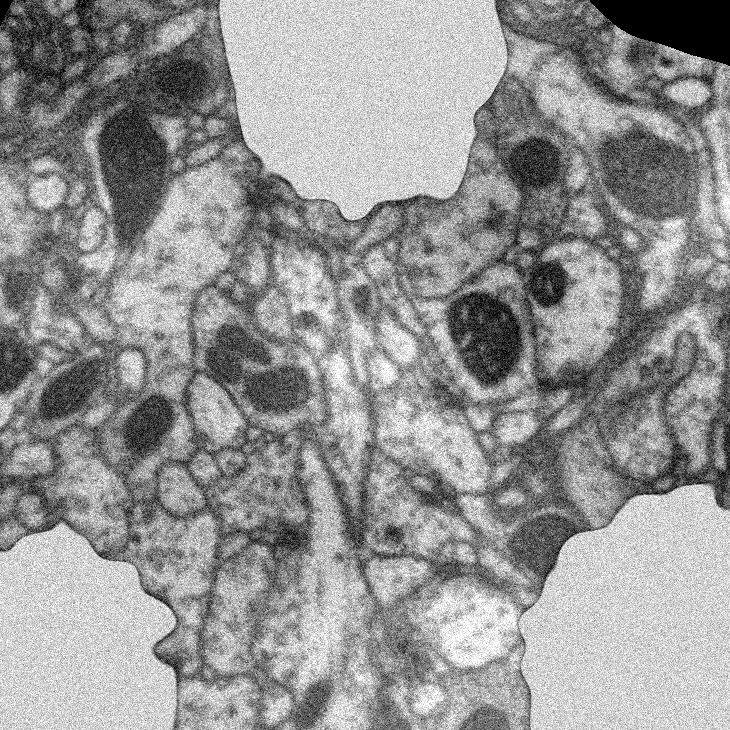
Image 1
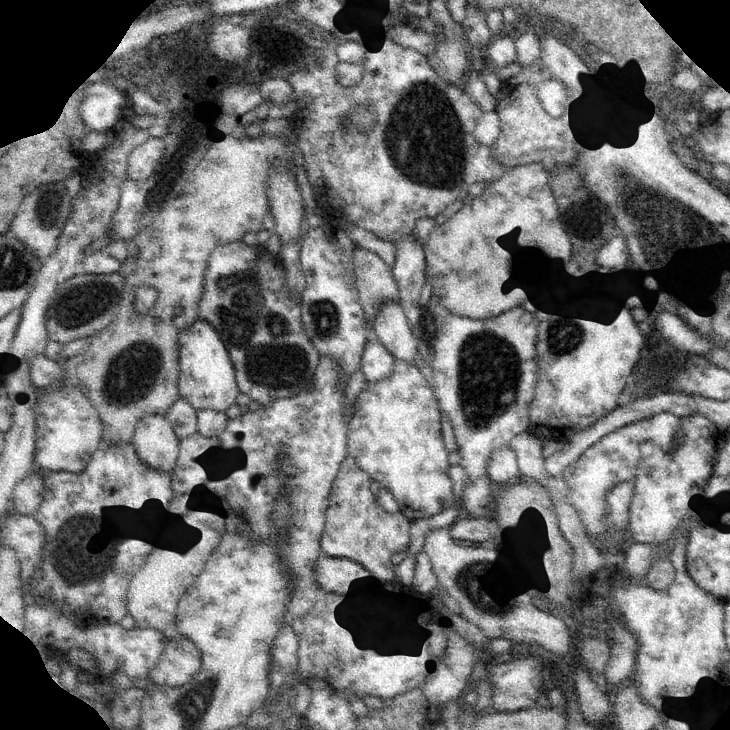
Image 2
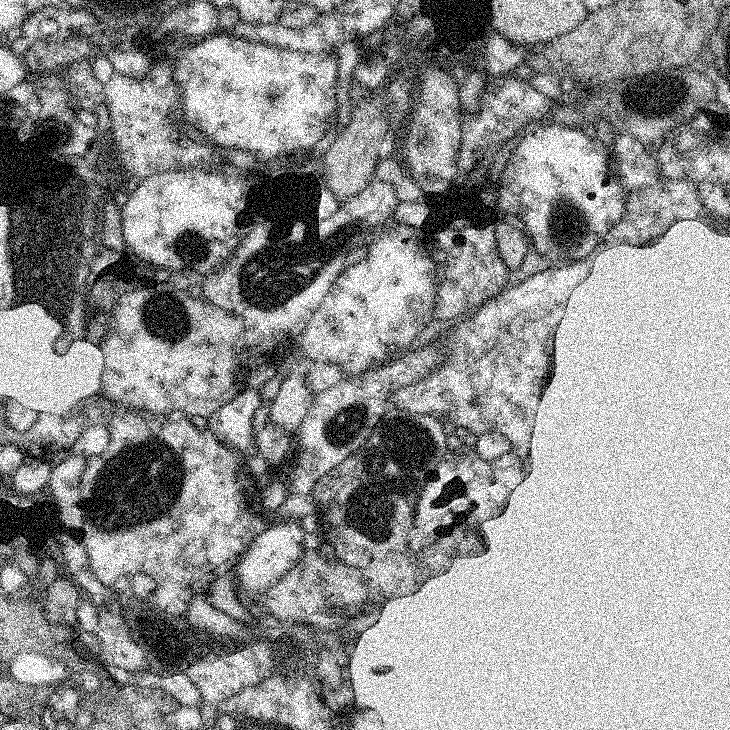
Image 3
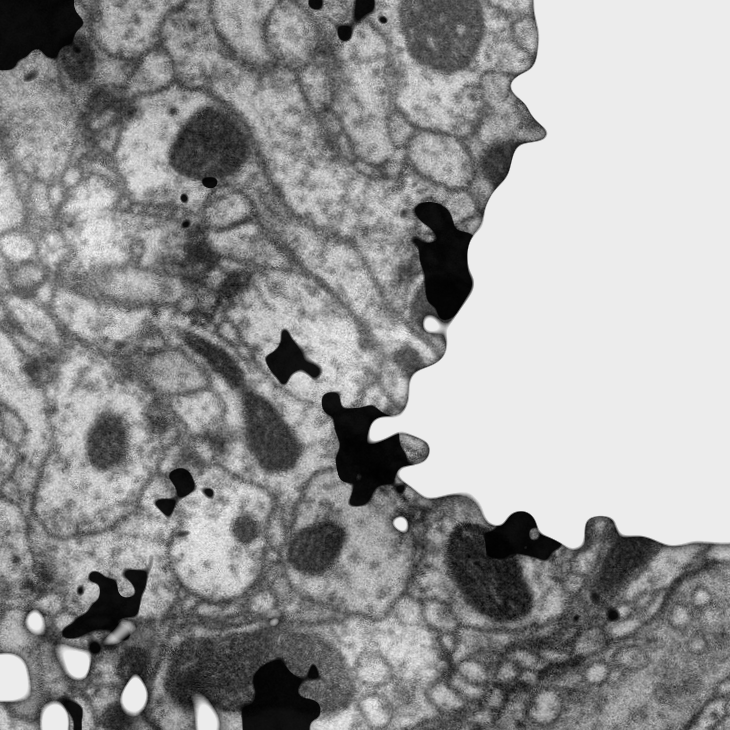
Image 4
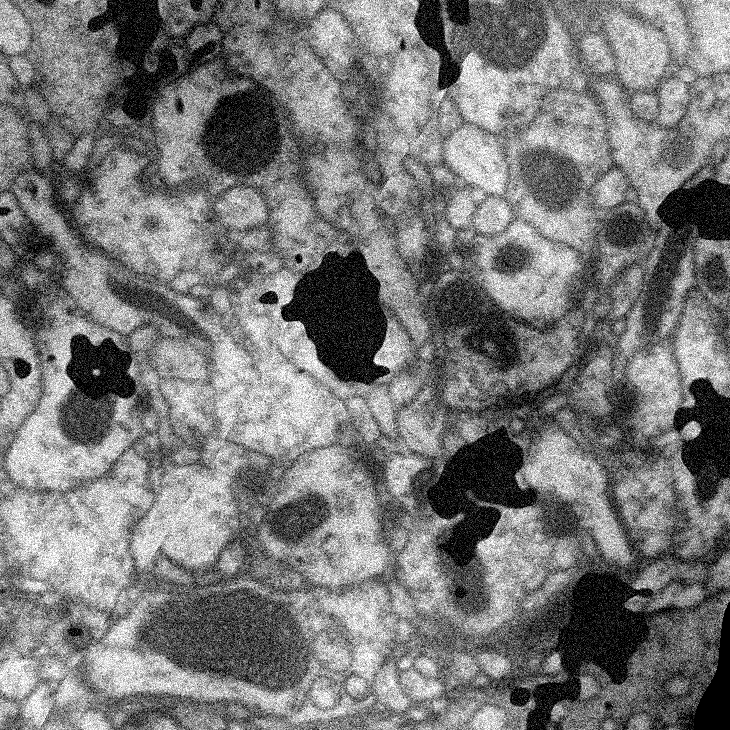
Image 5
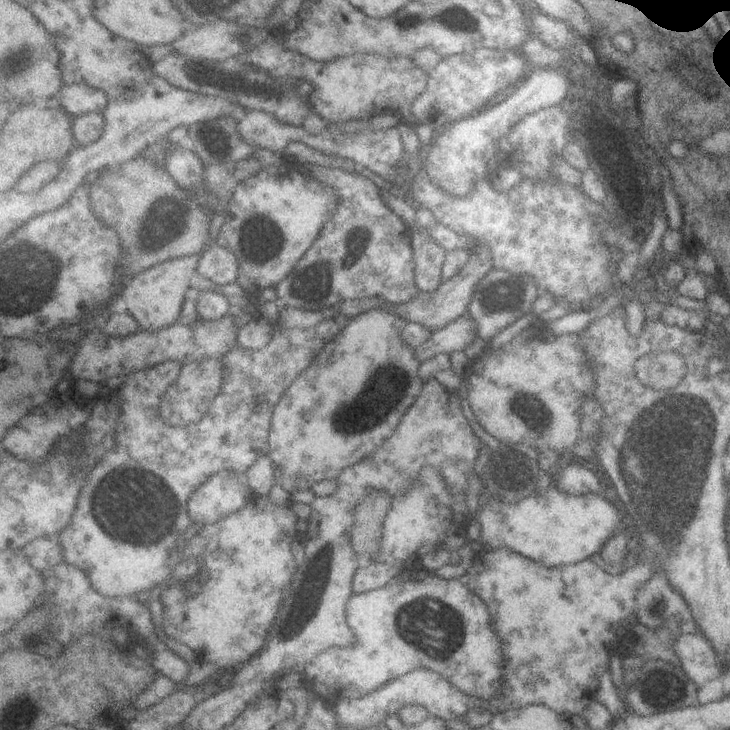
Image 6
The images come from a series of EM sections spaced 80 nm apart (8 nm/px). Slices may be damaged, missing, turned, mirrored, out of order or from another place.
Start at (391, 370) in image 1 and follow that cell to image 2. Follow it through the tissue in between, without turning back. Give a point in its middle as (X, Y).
(378, 362)

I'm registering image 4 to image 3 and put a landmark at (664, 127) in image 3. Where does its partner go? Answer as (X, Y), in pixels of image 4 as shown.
(111, 54)

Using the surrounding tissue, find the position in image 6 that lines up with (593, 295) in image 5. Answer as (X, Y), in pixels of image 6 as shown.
(283, 155)

